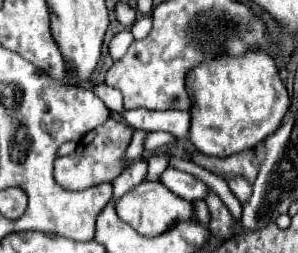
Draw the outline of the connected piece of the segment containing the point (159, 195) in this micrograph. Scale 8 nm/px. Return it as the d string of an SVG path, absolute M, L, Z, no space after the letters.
M141 183L141 185L137 185L131 193L127 193L127 197L121 197L121 199L119 199L117 213L119 213L119 217L121 217L125 223L129 223L129 225L131 225L139 235L143 235L143 237L163 235L163 233L169 231L173 225L195 219L193 203L177 197L177 195L171 193L163 183Z

